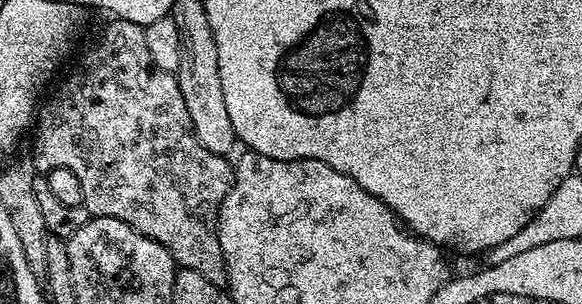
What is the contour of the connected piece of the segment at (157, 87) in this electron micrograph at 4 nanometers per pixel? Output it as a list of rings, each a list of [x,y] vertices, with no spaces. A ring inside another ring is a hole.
[[[113,18],[112,23],[104,27],[104,36],[100,39],[97,47],[92,47],[80,59],[80,64],[68,75],[68,80],[49,97],[48,100],[39,104],[34,120],[34,132],[36,136],[32,139],[32,163],[31,166],[37,172],[46,173],[50,169],[70,169],[70,173],[78,176],[82,181],[83,206],[87,209],[89,216],[110,217],[130,225],[138,233],[150,237],[171,253],[180,267],[194,269],[194,273],[202,273],[214,285],[227,288],[228,274],[226,273],[226,261],[220,244],[220,210],[226,193],[232,188],[232,177],[234,167],[225,156],[218,153],[210,153],[198,141],[198,137],[192,131],[190,113],[186,109],[186,100],[182,97],[182,89],[178,85],[175,74],[163,71],[152,64],[150,49],[146,49],[146,33],[139,22],[126,21],[125,19]]]

